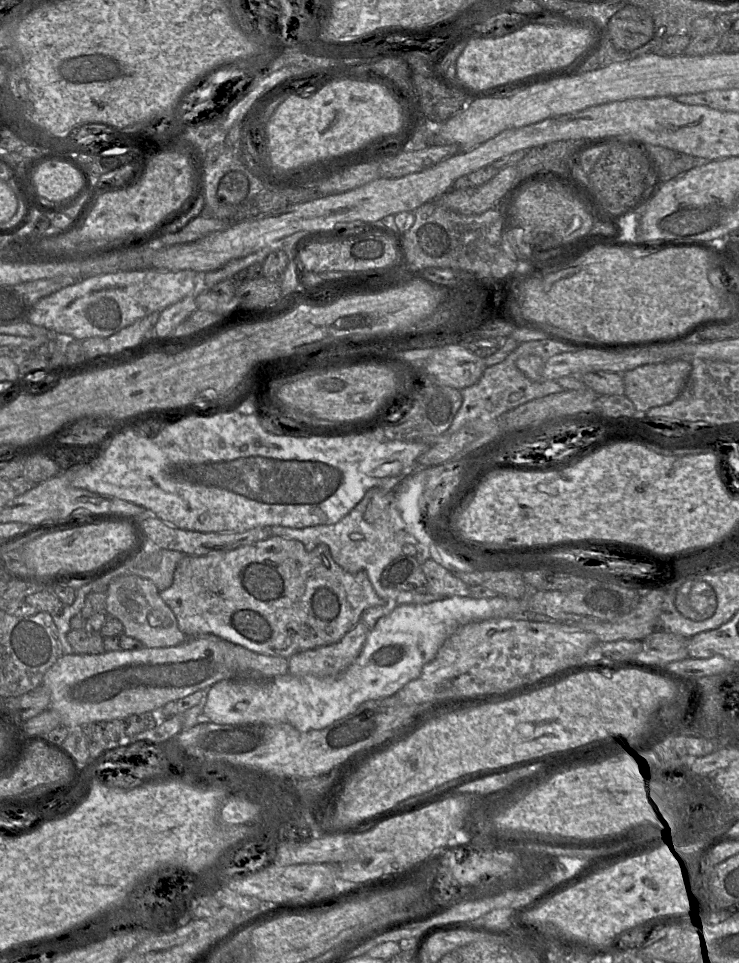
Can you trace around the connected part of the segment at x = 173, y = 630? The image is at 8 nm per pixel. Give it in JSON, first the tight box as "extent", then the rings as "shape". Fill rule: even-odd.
{"extent":[106,575,188,647],"shape":[[[121,575],[109,583],[106,593],[106,614],[116,617],[123,624],[124,634],[140,641],[143,647],[172,647],[187,641],[188,636],[180,630],[174,613],[150,580],[137,575]]]}

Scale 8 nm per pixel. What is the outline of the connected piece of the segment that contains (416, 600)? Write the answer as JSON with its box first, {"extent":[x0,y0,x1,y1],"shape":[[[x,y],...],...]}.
{"extent":[271,488,445,629],"shape":[[[371,488],[362,500],[340,521],[332,525],[316,525],[306,528],[291,528],[286,526],[271,527],[272,536],[300,541],[307,551],[312,551],[318,545],[326,545],[334,561],[349,573],[365,571],[375,589],[380,605],[367,608],[361,621],[370,629],[381,619],[389,615],[397,607],[409,604],[428,604],[445,598],[429,593],[418,594],[384,588],[380,582],[384,568],[394,559],[403,555],[403,544],[409,540],[406,526],[396,505],[395,492]]]}

